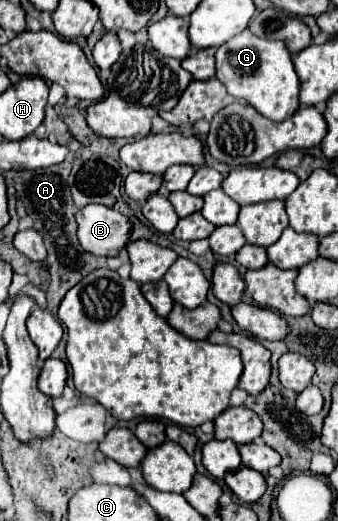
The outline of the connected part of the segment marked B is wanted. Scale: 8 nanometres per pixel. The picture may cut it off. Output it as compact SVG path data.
M89 204L77 212L79 244L95 256L117 256L129 242L131 222L127 216L101 206Z

